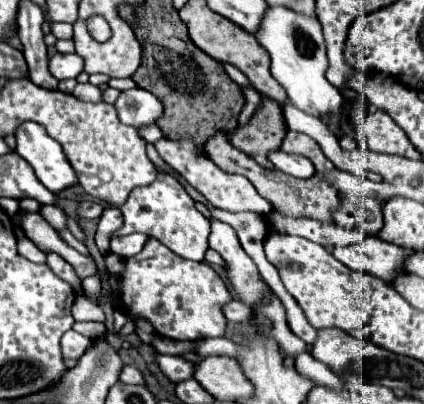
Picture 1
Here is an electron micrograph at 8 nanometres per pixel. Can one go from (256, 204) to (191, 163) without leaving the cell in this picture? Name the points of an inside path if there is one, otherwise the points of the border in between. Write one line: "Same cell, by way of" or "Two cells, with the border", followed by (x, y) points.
Same cell, by way of (241, 188), (218, 182)

